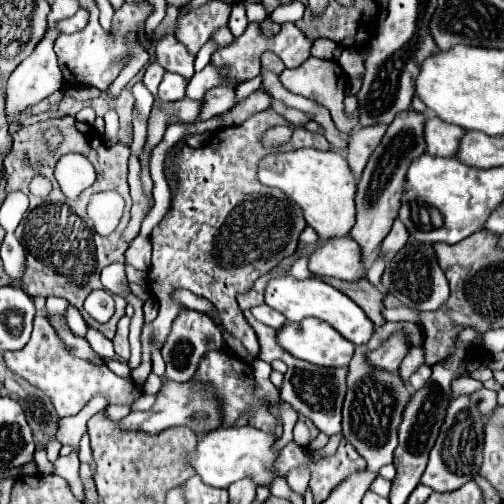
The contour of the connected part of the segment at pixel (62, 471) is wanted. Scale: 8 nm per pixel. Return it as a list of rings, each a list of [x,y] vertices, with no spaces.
[[[78,453],[74,457],[58,457],[56,463],[54,463],[54,473],[64,477],[70,485],[72,485],[72,493],[76,495],[76,499],[82,501],[82,483],[80,483],[80,477],[78,477]]]

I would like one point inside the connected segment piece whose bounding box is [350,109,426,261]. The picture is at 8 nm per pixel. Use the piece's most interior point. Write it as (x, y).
(379, 190)

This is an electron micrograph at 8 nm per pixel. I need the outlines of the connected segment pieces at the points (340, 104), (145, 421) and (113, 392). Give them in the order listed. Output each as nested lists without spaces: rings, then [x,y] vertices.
[[[310,57],[301,66],[300,69],[284,69],[280,73],[280,81],[282,85],[302,97],[314,99],[318,103],[322,103],[324,107],[328,107],[336,127],[342,133],[350,133],[356,125],[358,125],[358,115],[350,115],[344,111],[344,97],[346,97],[346,73],[340,69],[340,65],[336,61]]]
[[[152,343],[152,373],[156,373],[164,381],[164,385],[158,393],[156,405],[150,411],[132,411],[128,417],[124,417],[120,421],[120,427],[134,429],[134,431],[146,431],[146,433],[160,433],[168,427],[186,425],[190,429],[198,429],[200,435],[220,427],[220,411],[218,411],[218,405],[212,399],[212,393],[208,387],[196,389],[190,383],[174,383],[174,381],[164,379],[164,361],[160,359],[160,349],[156,343]]]
[[[38,297],[38,299],[34,299],[34,303],[36,303],[38,313],[34,319],[34,331],[32,331],[30,341],[20,351],[4,351],[4,361],[10,367],[10,371],[24,377],[28,383],[38,387],[40,391],[44,391],[50,397],[52,405],[56,407],[57,415],[60,418],[78,414],[82,410],[82,405],[86,405],[94,395],[100,395],[100,393],[108,395],[110,403],[132,405],[132,387],[134,385],[128,383],[126,379],[114,375],[106,365],[94,367],[80,357],[72,357],[72,353],[68,353],[64,341],[60,341],[58,333],[54,331],[54,327],[48,323],[48,319],[44,315],[46,313],[44,299]]]

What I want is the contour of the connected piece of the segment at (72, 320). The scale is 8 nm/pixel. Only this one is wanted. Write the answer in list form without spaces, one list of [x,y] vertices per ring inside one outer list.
[[[72,305],[68,306],[67,323],[75,335],[85,338],[87,325],[80,312],[75,307],[72,307]]]

